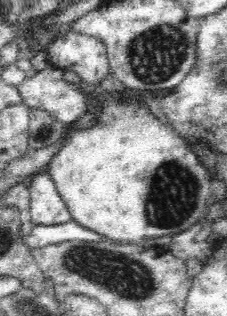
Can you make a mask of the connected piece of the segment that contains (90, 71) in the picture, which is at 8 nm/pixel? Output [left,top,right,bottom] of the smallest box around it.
[47,30,111,84]

